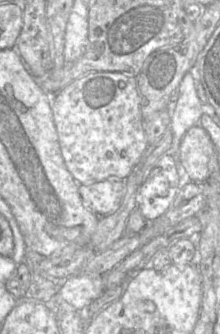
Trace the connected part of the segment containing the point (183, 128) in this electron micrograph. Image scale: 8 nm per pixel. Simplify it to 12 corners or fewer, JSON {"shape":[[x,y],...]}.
{"shape":[[190,72],[183,77],[170,117],[169,154],[179,160],[183,136],[203,115]]}

